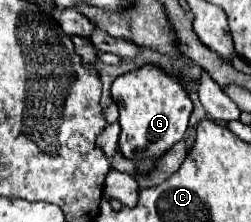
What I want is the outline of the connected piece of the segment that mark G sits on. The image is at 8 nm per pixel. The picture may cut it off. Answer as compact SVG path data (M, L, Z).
M144 66L136 72L122 74L112 84L112 98L120 110L120 140L118 148L124 158L134 162L136 174L146 176L150 170L156 168L156 162L184 138L188 128L188 118L192 112L192 102L182 88L182 84L168 76L166 72Z

